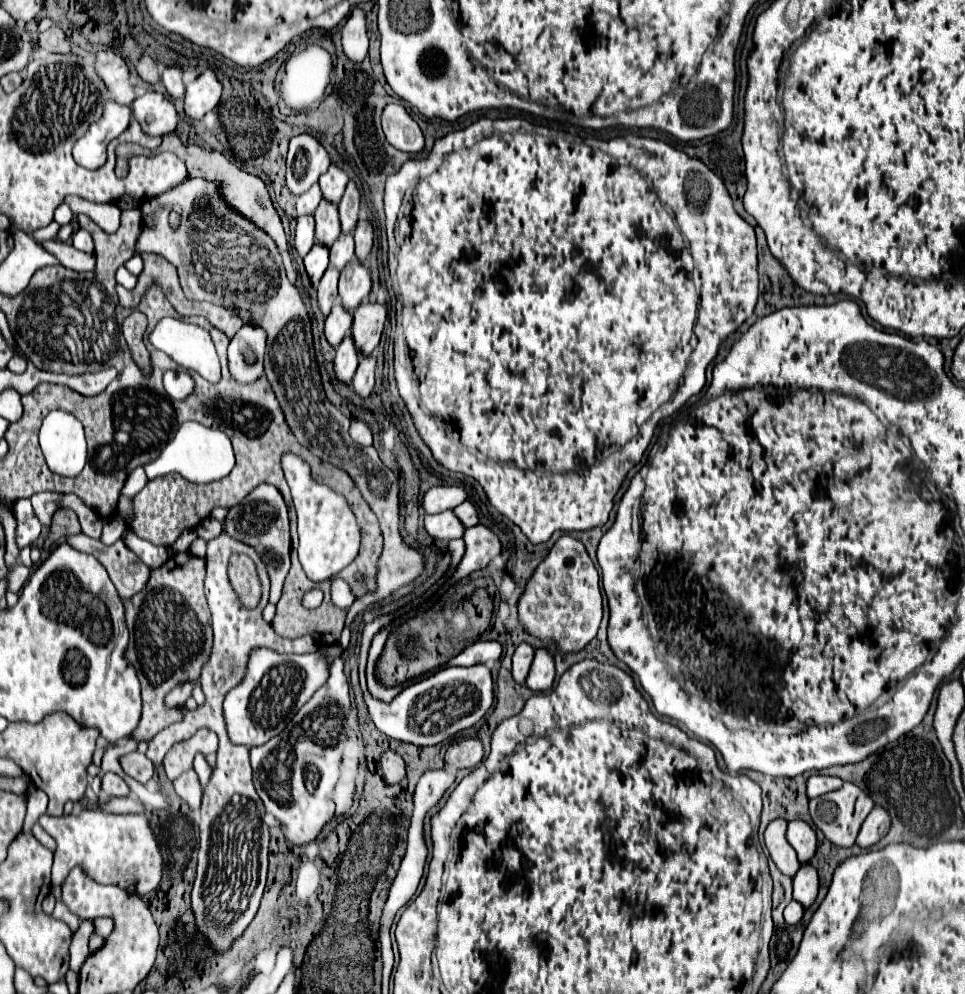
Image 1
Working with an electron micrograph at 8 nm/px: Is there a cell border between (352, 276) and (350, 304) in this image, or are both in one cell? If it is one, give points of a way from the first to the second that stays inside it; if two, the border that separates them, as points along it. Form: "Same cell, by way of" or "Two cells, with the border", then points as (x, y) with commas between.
Same cell, by way of (353, 290)

